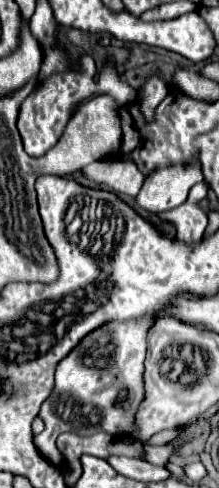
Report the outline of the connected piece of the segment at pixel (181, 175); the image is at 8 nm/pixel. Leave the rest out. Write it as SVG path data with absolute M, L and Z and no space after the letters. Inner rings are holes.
M167 166L147 178L147 186L137 194L137 204L149 212L171 210L187 200L193 184L201 182L199 166Z

